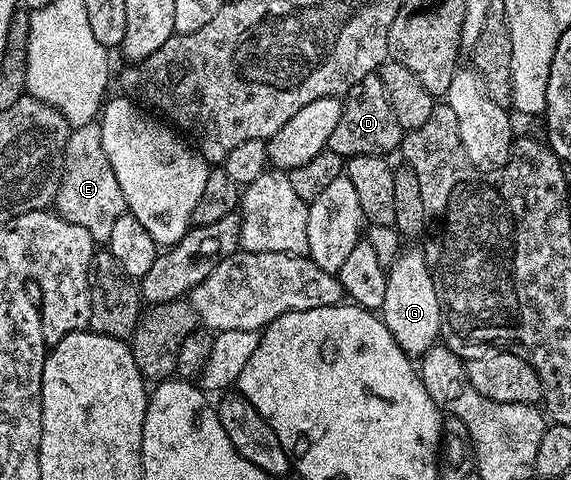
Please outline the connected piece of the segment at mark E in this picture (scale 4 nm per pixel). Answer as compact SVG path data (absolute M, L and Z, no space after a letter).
M95 122L74 127L64 142L63 177L59 180L53 206L65 220L81 224L97 244L106 244L109 232L113 232L113 224L117 224L117 216L127 210L121 184L117 184L117 176L105 156L105 148L101 148L101 132Z

